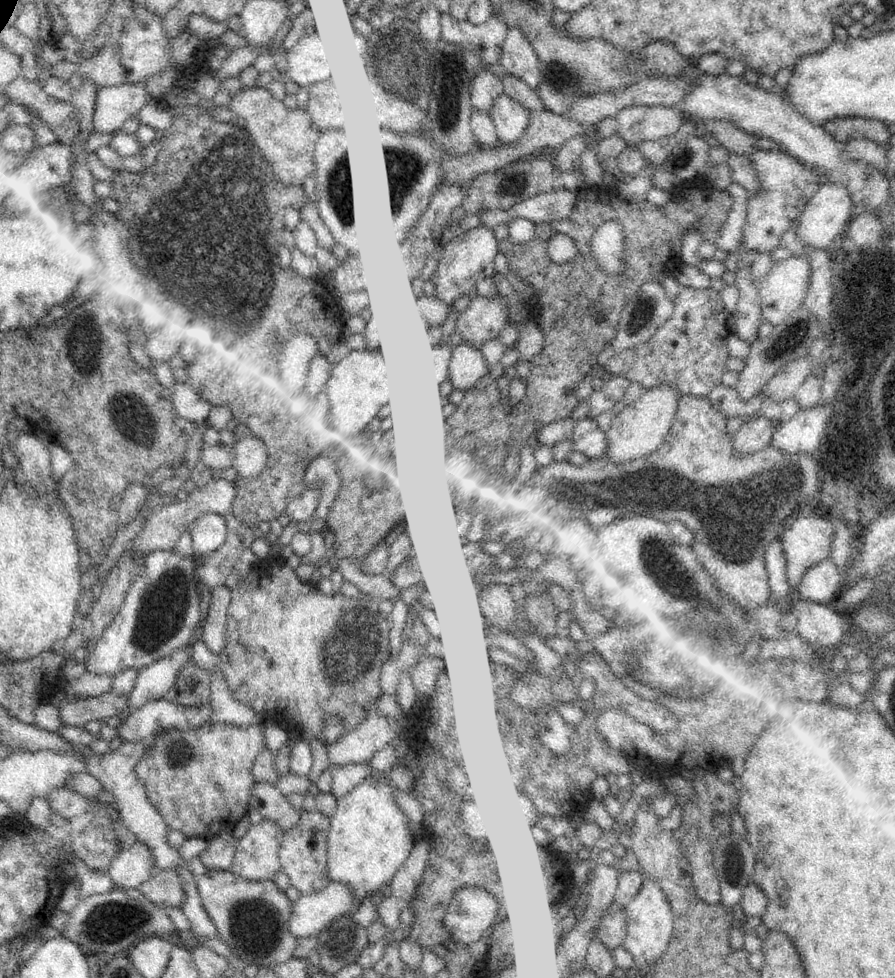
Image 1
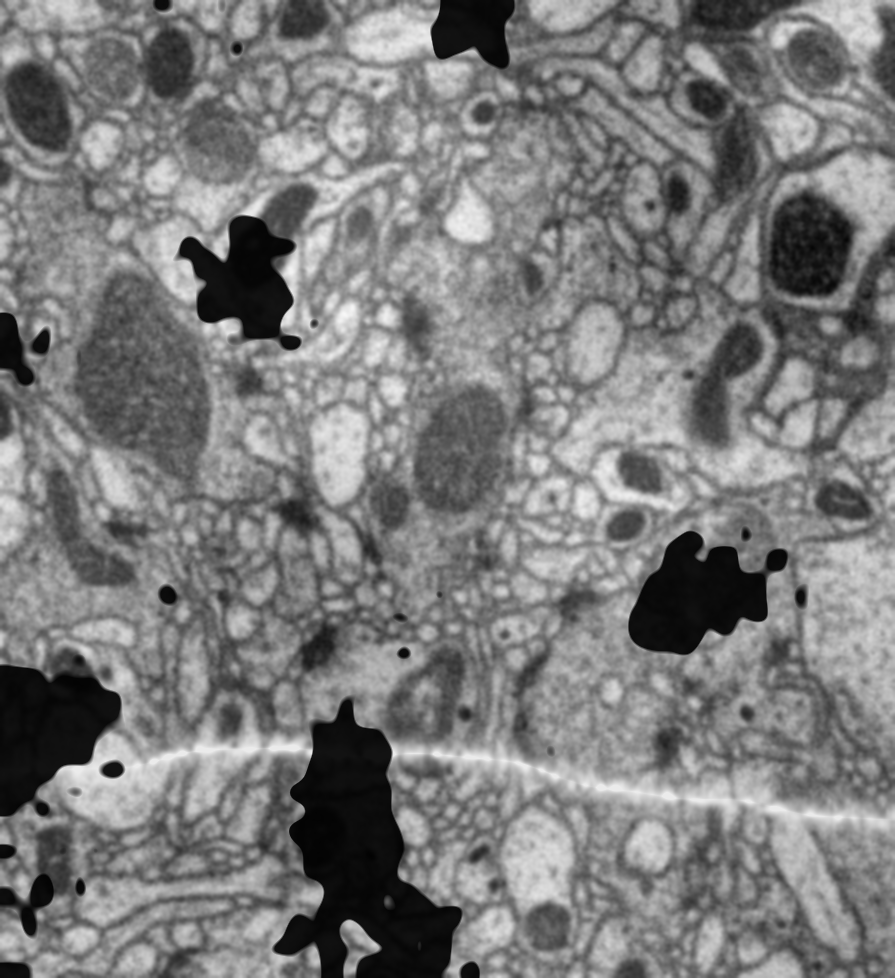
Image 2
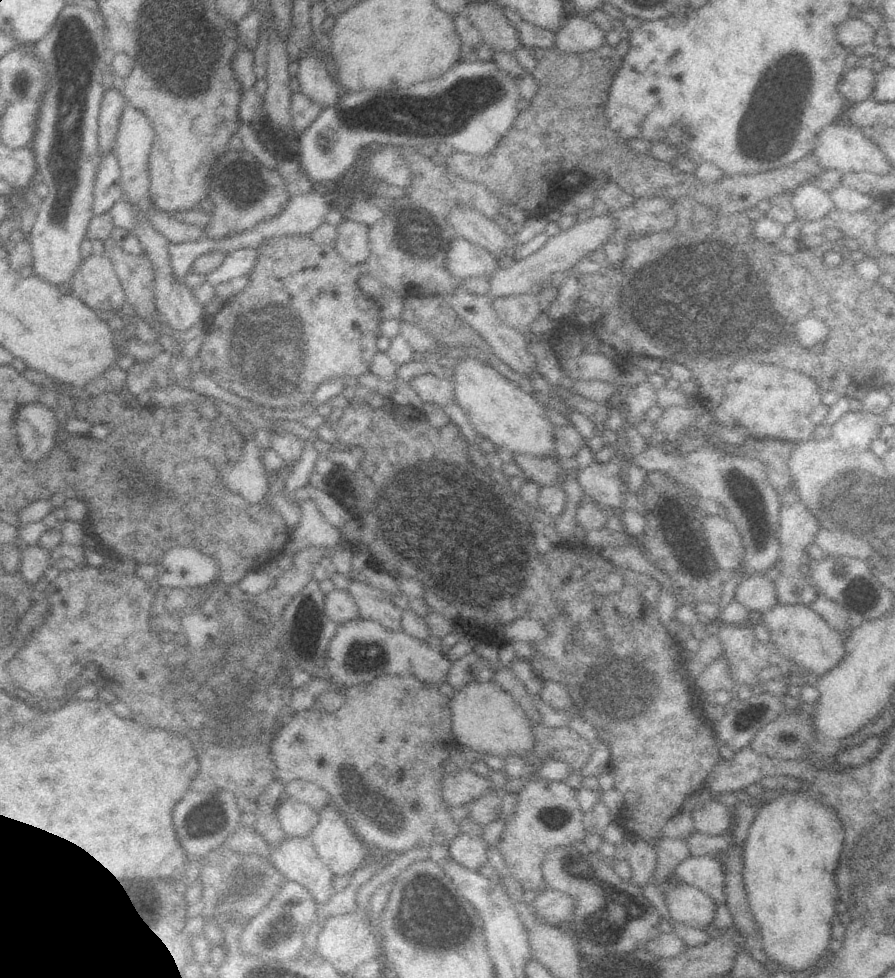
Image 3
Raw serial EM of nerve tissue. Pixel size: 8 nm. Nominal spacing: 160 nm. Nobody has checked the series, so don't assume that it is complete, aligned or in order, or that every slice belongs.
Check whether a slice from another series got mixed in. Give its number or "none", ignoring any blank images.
none

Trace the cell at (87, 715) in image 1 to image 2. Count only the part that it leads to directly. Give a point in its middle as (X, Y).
(193, 864)

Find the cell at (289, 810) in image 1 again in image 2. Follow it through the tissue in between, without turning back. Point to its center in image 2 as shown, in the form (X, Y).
(416, 831)

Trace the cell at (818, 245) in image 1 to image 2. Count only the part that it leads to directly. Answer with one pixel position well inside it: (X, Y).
(645, 71)

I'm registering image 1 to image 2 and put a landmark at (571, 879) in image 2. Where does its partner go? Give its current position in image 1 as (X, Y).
(383, 914)

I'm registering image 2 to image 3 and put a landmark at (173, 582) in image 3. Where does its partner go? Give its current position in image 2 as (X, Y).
(667, 666)

